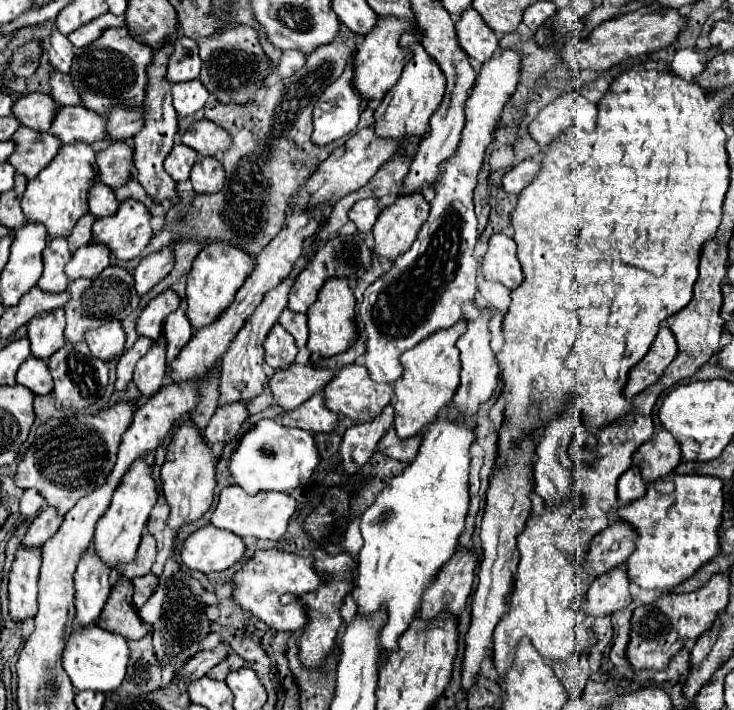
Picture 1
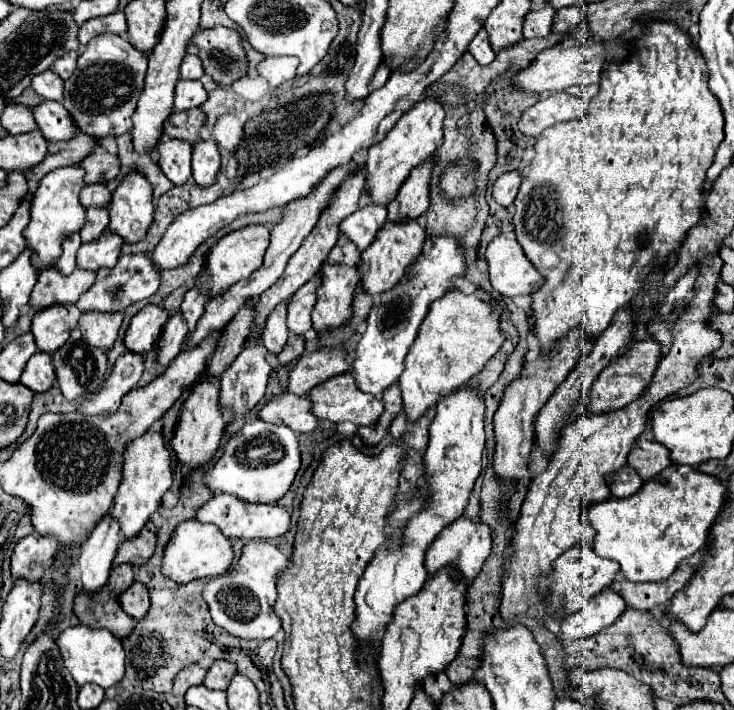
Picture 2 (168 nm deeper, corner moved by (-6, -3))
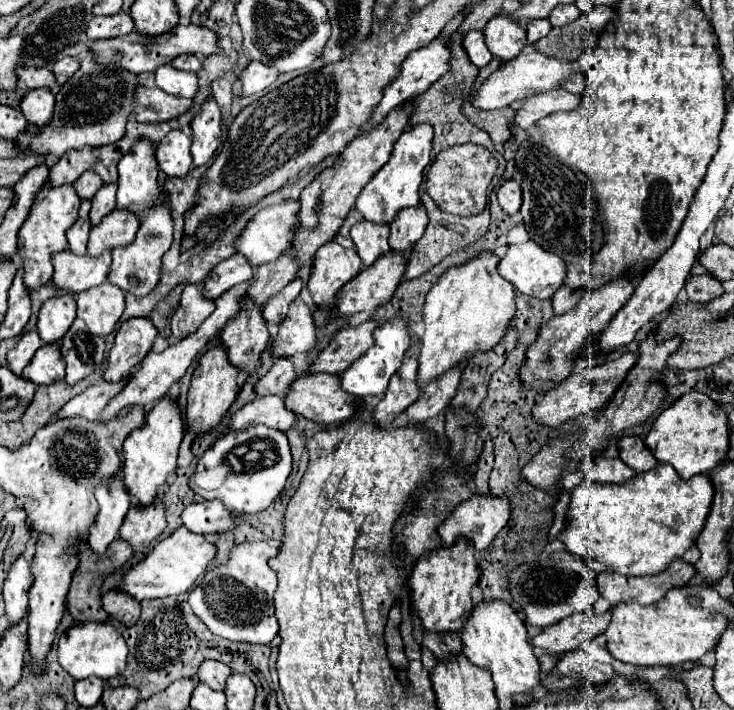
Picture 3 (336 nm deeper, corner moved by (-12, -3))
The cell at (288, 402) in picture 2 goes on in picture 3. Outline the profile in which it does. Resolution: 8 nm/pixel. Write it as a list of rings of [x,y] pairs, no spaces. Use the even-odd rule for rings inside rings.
[[[268,395],[268,397],[256,397],[254,401],[238,409],[230,417],[226,433],[246,431],[248,427],[254,427],[254,425],[266,425],[272,429],[286,431],[294,423],[296,423],[296,415],[284,407],[284,397]]]

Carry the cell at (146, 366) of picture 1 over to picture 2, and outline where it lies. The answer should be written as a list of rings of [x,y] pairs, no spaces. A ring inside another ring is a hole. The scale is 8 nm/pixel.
[[[176,313],[168,319],[162,337],[158,341],[158,353],[156,353],[156,361],[162,367],[168,367],[168,363],[182,351],[182,341],[186,337],[186,323],[182,321],[182,315]]]

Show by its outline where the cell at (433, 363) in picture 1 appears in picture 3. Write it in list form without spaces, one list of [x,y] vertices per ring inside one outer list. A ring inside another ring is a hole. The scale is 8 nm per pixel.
[[[482,251],[474,259],[450,267],[440,275],[440,281],[428,291],[424,303],[424,335],[418,355],[418,385],[428,385],[460,361],[470,359],[478,349],[486,351],[496,345],[514,317],[514,285],[498,273],[500,257],[492,251]]]

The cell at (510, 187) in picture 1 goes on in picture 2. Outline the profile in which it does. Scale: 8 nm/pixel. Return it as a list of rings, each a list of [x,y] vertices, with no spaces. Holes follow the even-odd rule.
[[[510,171],[510,173],[504,173],[496,183],[494,183],[494,199],[508,207],[514,203],[516,195],[518,195],[518,189],[520,189],[520,171]]]

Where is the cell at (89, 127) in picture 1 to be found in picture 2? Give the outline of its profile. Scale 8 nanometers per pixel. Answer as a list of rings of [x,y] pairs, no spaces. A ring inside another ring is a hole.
[[[42,101],[40,105],[34,107],[34,117],[36,117],[36,123],[38,123],[42,135],[50,143],[70,141],[80,133],[78,125],[74,123],[72,115],[64,109],[62,103]]]

